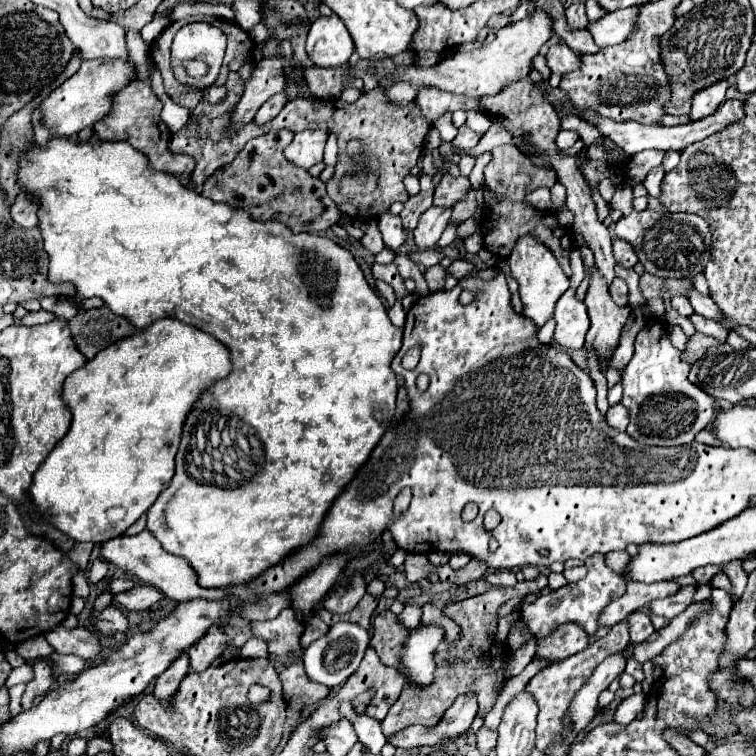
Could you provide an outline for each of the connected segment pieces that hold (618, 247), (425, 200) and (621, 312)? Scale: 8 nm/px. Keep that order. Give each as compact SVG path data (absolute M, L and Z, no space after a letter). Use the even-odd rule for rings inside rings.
M616 238L612 242L612 248L614 248L614 258L616 258L618 264L622 264L626 268L634 268L634 264L638 262L638 258L636 258L636 252L632 250L632 244Z
M424 174L420 178L420 184L422 184L422 190L416 194L416 196L410 196L406 202L404 202L404 210L400 212L400 218L402 225L407 231L413 231L420 220L420 216L432 206L432 194L434 194L434 182L432 182L432 176Z
M592 266L590 272L592 272L592 278L590 278L586 298L584 298L588 316L590 316L590 330L586 334L586 346L594 346L598 350L600 368L606 370L604 356L610 356L616 350L620 332L632 308L616 306L608 294L608 284L604 282L596 266Z

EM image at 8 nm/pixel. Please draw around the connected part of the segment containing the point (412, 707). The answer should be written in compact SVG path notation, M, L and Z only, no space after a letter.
M540 574L536 580L524 580L510 588L490 588L488 592L448 604L444 608L444 614L450 616L456 624L462 626L462 638L458 646L448 646L448 642L442 642L436 652L436 680L428 688L414 688L404 686L400 698L390 708L388 716L382 720L382 732L384 736L392 736L412 724L422 726L436 726L442 718L442 714L452 706L452 702L460 694L474 692L478 696L478 716L484 718L498 696L498 688L504 684L504 668L506 668L506 650L496 642L496 612L498 608L512 596L537 593L548 585L548 578Z

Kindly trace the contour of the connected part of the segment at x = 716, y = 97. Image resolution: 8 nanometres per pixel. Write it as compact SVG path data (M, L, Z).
M718 82L718 84L694 94L690 120L700 120L700 118L706 118L708 114L714 114L720 108L720 104L724 102L726 88L728 88L726 82Z

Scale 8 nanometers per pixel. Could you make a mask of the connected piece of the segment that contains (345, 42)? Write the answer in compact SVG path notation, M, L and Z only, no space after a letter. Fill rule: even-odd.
M336 14L320 16L308 32L306 52L314 66L336 68L350 60L354 52L354 42L344 22Z

